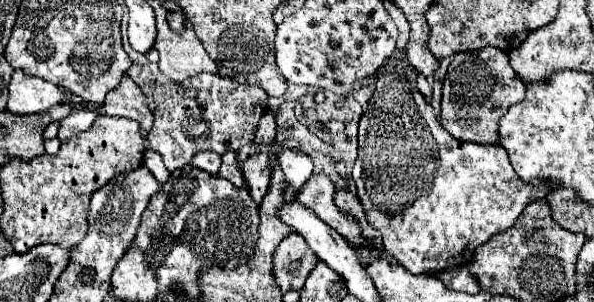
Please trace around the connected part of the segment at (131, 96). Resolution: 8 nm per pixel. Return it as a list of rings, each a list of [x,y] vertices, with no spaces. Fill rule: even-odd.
[[[123,76],[119,86],[109,90],[105,102],[101,104],[101,112],[105,116],[125,116],[137,120],[141,124],[143,136],[147,136],[147,132],[151,130],[153,114],[147,106],[147,98],[129,76]]]

